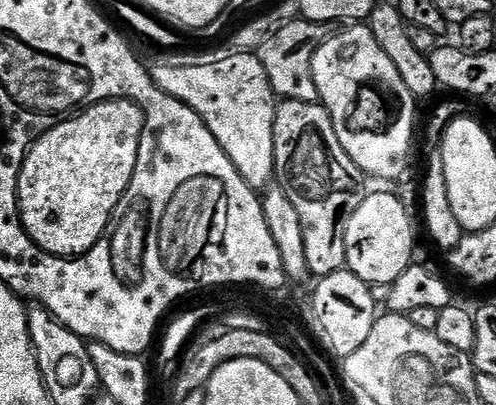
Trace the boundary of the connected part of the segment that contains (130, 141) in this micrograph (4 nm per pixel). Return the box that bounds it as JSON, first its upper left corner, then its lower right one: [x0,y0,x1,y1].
[18,100,144,257]

